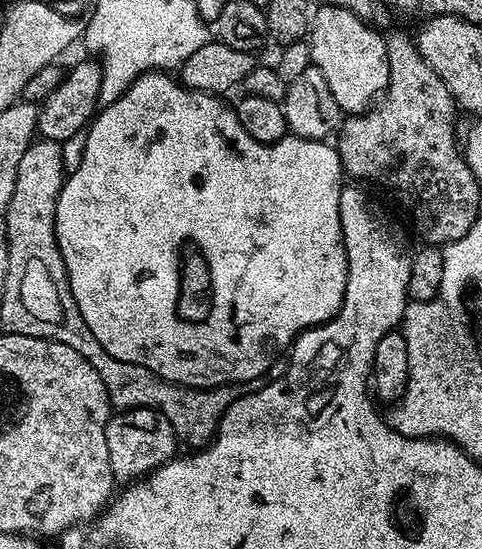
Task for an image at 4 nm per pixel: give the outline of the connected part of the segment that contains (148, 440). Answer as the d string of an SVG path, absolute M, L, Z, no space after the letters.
M125 409L116 412L107 422L105 439L109 447L109 467L119 483L146 478L147 474L164 465L177 453L173 423L169 423L169 419L165 419L165 415L155 409Z

